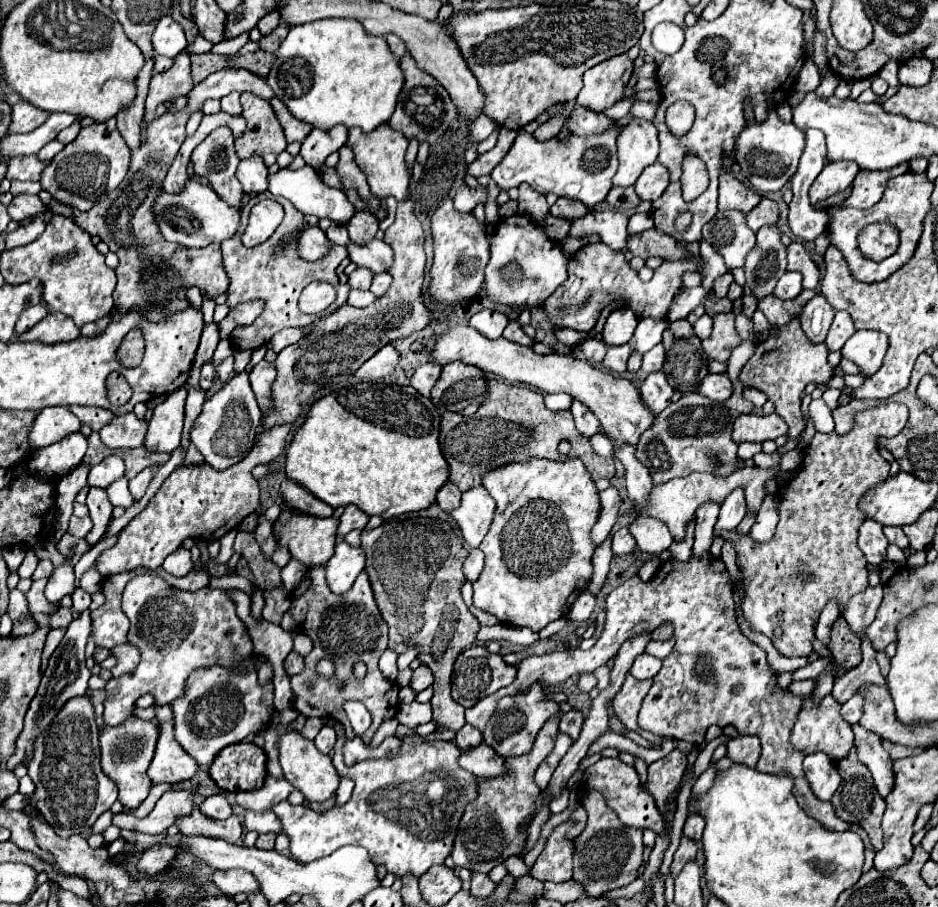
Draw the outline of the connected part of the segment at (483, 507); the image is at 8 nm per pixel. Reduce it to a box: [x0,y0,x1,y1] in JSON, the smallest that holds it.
[452,485,496,547]

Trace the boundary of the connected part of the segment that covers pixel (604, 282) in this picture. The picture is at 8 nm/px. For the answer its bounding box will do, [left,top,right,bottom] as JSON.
[544,243,700,331]

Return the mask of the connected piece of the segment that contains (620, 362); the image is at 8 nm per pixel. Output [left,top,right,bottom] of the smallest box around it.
[602,343,632,373]

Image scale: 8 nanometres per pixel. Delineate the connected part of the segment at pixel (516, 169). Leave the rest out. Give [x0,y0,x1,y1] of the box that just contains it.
[490,121,622,207]

